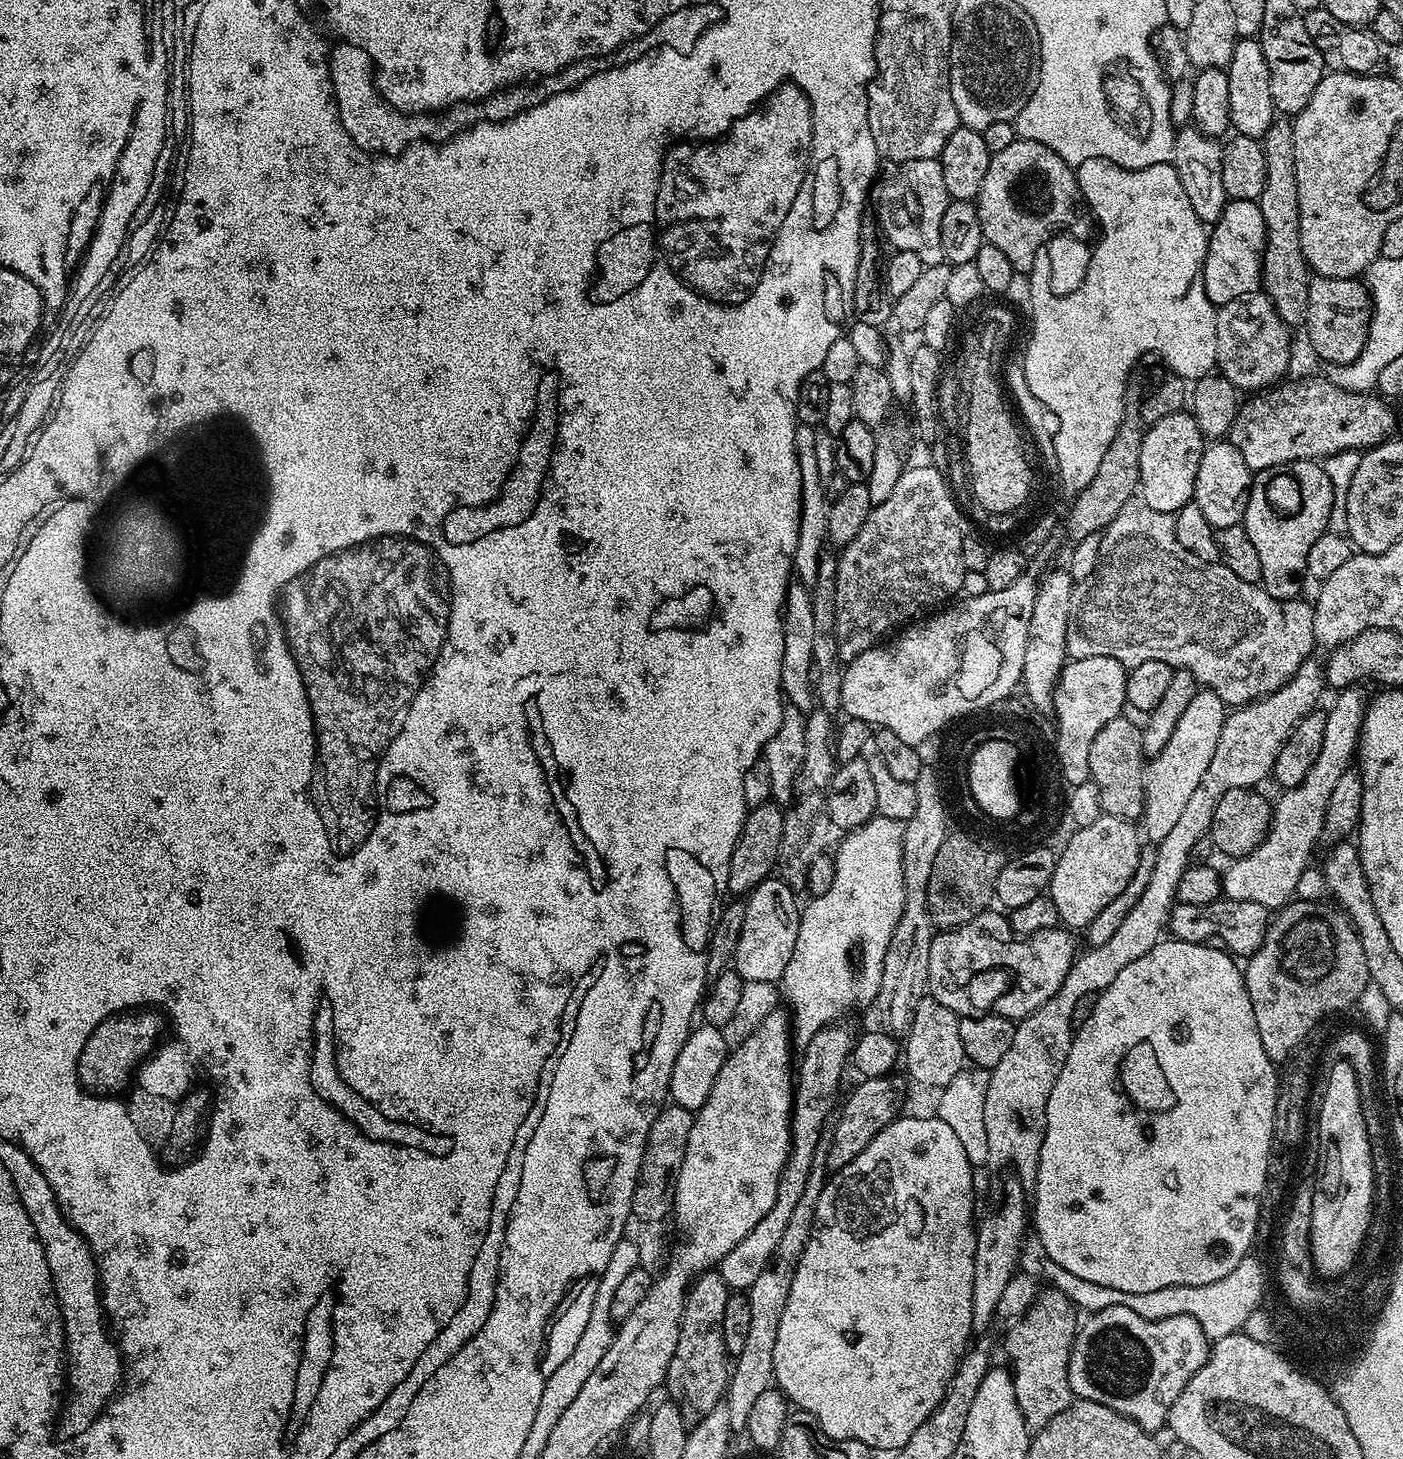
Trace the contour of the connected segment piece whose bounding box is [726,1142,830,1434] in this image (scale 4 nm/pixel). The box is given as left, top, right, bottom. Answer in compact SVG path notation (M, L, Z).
M821 1142L814 1154L810 1178L806 1178L806 1190L802 1190L800 1200L794 1205L790 1219L786 1221L786 1231L782 1233L782 1239L778 1241L774 1254L770 1254L766 1270L762 1270L762 1274L758 1274L758 1278L754 1278L754 1282L746 1289L750 1302L750 1334L742 1354L734 1357L726 1393L733 1433L740 1434L747 1429L750 1409L754 1407L755 1400L762 1395L762 1390L773 1387L774 1342L778 1342L778 1322L782 1322L782 1310L786 1310L786 1298L790 1298L790 1286L794 1286L794 1274L798 1270L802 1250L806 1250L806 1242L812 1233L818 1198L830 1176L827 1163L828 1146L827 1143Z

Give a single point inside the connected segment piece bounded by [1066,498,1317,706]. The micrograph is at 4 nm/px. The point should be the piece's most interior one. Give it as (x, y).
(1149, 600)

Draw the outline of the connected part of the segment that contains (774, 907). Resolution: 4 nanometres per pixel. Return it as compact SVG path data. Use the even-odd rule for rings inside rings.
M781 878L763 880L746 896L746 922L742 922L742 934L734 957L736 973L749 985L779 981L786 966L790 966L790 954L794 954L794 942L798 942L801 905L796 905L797 893Z

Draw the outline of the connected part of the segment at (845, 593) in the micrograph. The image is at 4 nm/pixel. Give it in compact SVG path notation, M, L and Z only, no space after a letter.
M924 464L917 468L905 467L898 483L894 485L894 491L890 493L890 498L873 507L862 530L858 530L858 538L854 538L854 542L847 544L839 553L836 575L836 637L841 661L853 660L858 658L858 654L877 647L884 638L880 636L886 635L891 628L899 629L915 621L921 614L951 601L961 591L965 573L962 566L962 542L969 528L955 499L957 497L941 469L939 472L938 469L927 468Z

